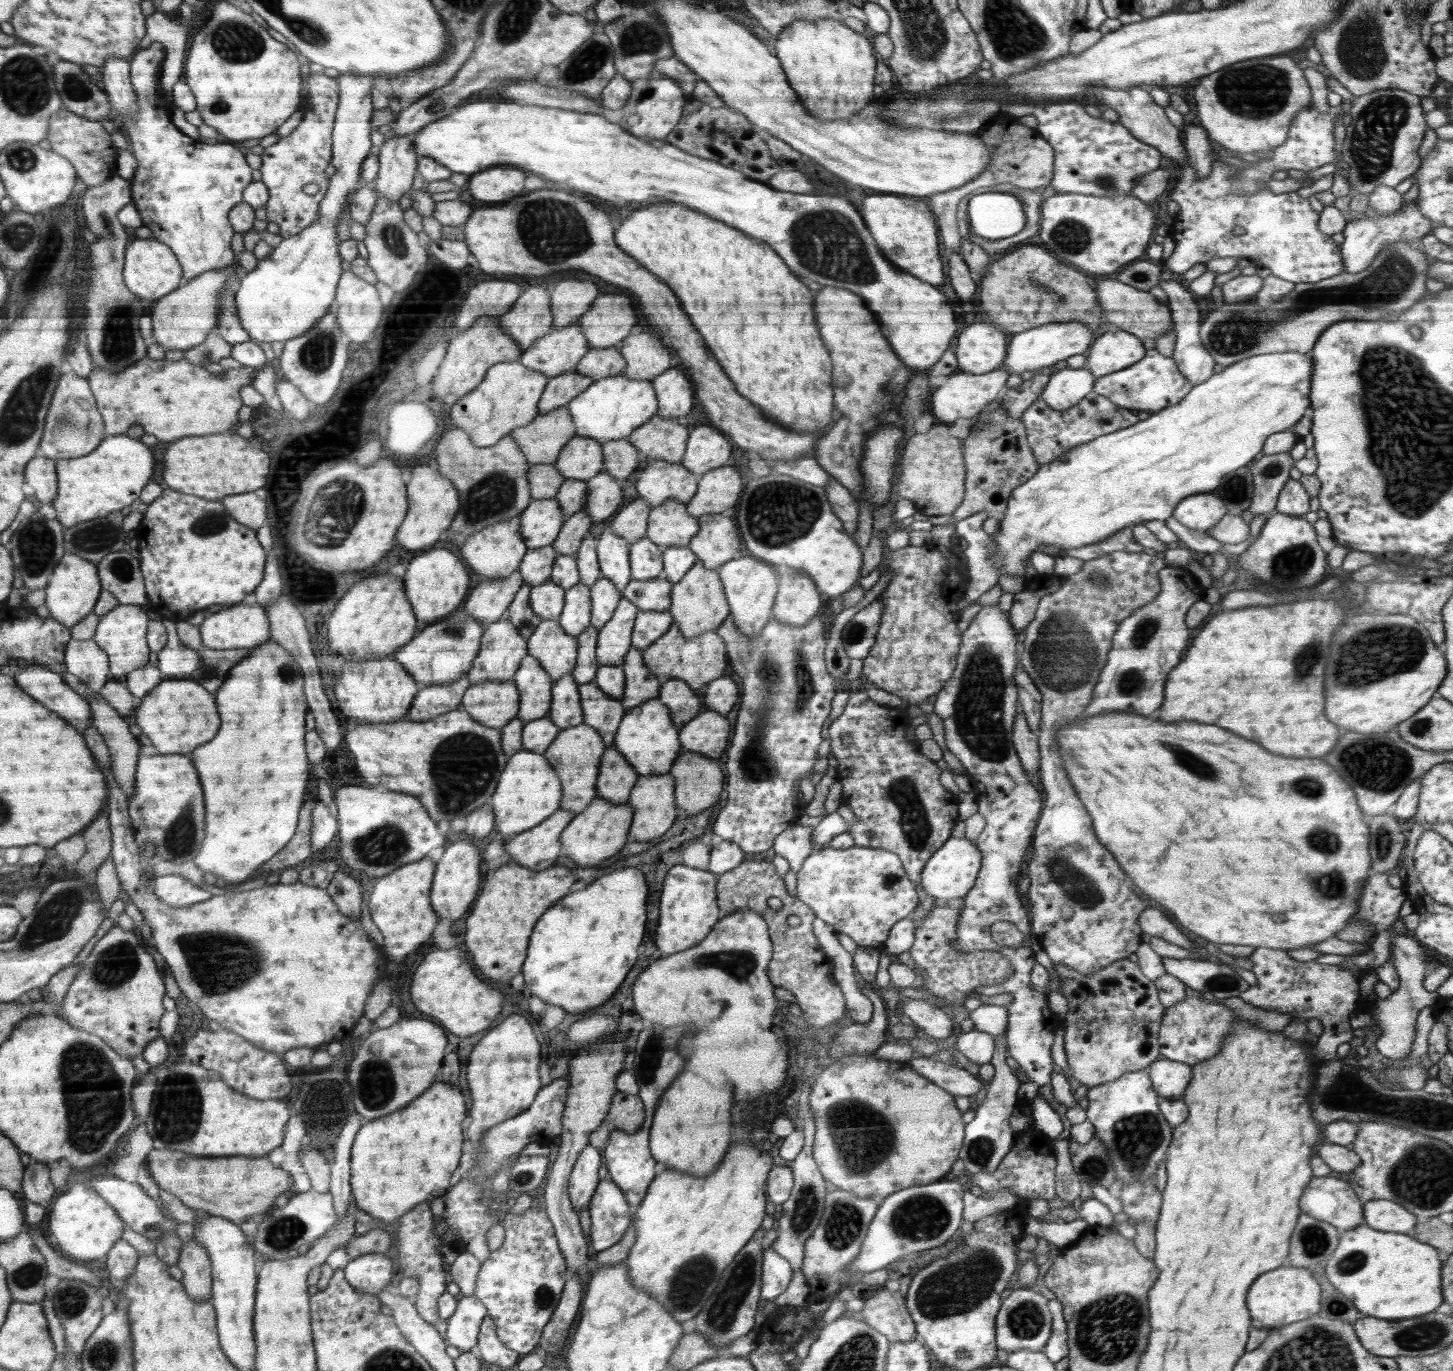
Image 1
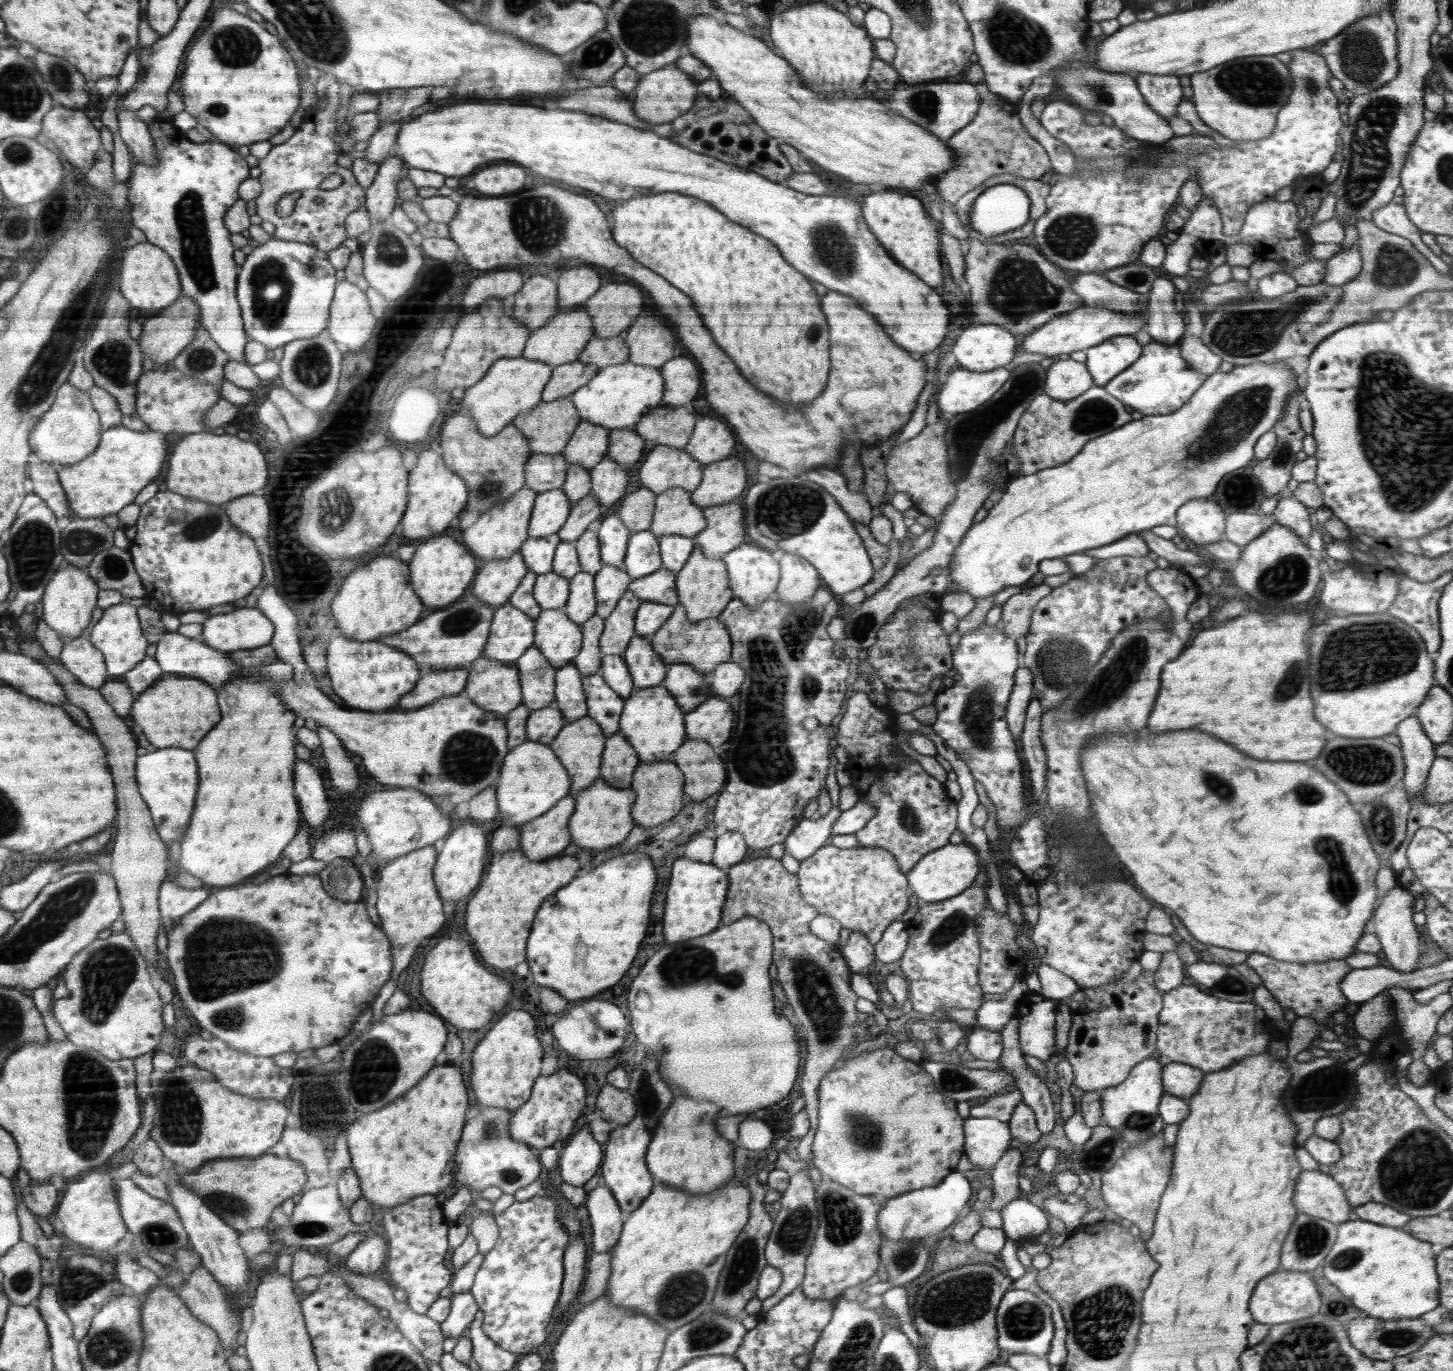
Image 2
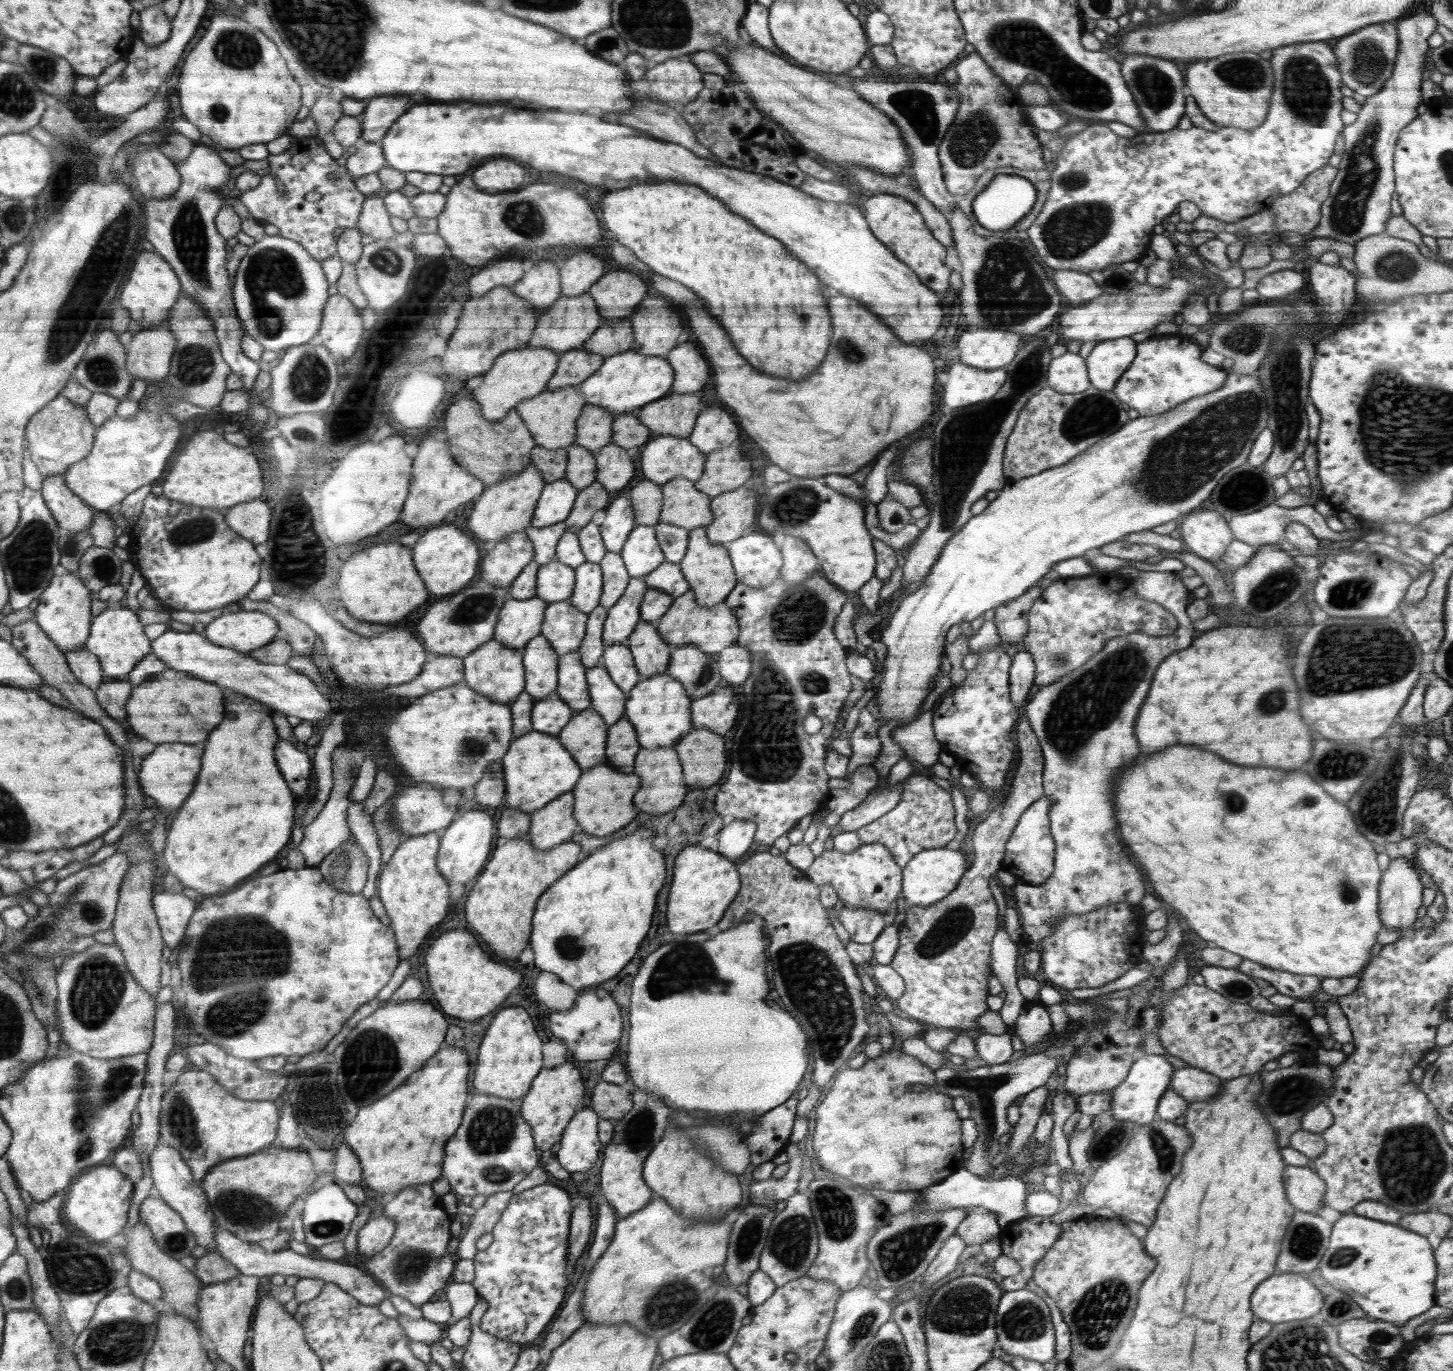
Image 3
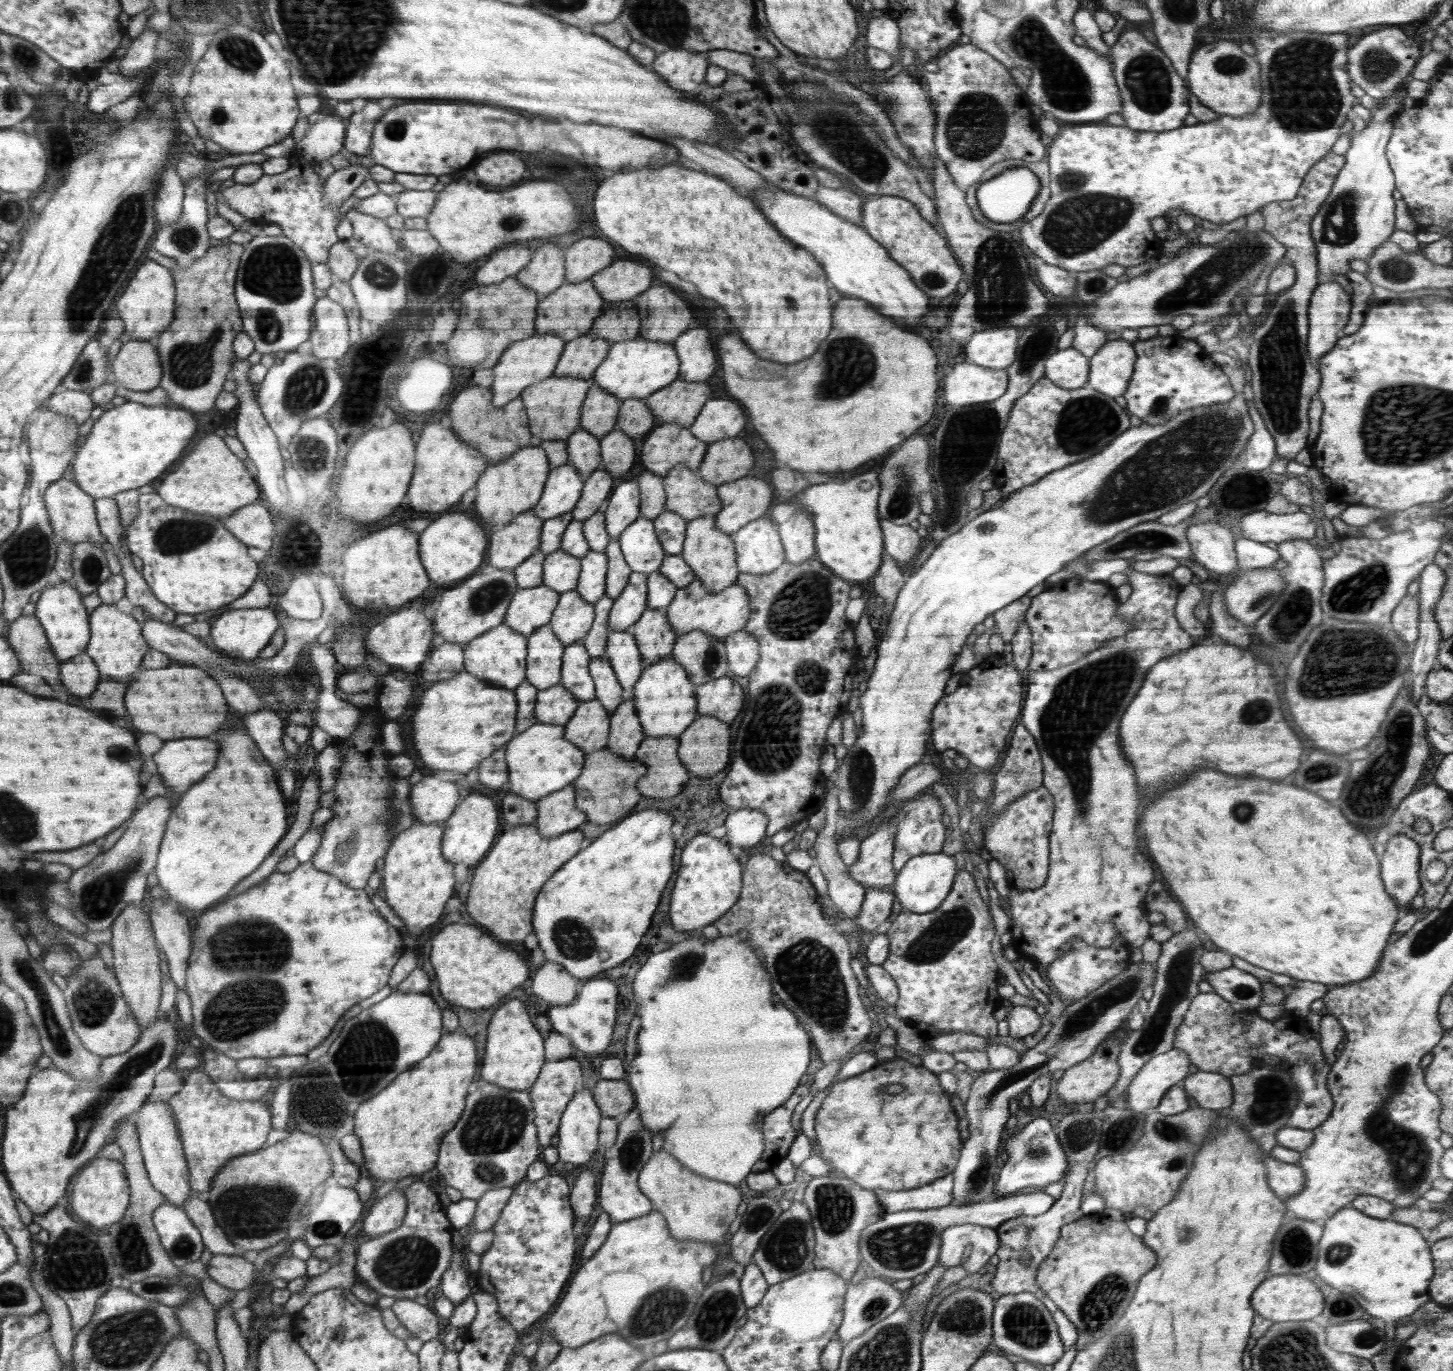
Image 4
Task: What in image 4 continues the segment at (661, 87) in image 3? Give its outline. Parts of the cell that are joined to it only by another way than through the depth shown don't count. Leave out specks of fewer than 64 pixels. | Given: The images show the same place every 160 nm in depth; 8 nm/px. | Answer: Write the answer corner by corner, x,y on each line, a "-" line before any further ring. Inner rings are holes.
686,48
671,49
657,56
652,68
660,76
668,76
668,84
682,92
695,92
705,81
708,63
708,52
696,53

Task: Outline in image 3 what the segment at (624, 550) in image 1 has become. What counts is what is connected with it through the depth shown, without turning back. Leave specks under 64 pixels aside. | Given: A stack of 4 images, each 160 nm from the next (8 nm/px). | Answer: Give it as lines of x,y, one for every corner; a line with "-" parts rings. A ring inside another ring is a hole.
628,491
617,494
606,508
606,517
599,526
607,552
621,553
628,535
636,526

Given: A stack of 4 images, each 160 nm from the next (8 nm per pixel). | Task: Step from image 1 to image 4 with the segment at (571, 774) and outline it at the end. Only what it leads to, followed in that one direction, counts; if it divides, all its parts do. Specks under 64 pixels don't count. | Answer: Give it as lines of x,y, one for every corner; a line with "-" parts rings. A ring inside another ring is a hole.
593,698
580,702
578,710
567,722
566,738
582,748
585,754
604,749
608,742
608,726
611,726
610,713
602,701

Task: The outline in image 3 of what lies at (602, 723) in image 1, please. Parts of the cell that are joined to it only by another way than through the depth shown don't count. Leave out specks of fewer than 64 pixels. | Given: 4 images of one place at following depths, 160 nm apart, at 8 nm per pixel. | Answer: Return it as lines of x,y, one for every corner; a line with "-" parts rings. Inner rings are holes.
602,665
585,672
591,708
603,716
608,724
616,724
626,715
628,694
616,685
610,673

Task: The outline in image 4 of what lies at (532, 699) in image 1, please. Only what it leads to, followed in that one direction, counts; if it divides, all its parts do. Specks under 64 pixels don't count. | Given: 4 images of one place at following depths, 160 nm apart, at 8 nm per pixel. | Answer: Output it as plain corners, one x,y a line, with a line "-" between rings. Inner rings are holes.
549,624
528,638
526,679
538,691
560,684
565,648

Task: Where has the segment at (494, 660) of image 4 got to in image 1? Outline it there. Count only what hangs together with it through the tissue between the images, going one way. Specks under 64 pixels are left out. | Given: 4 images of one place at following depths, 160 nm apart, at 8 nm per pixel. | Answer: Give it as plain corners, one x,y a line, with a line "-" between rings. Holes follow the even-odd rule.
514,679
487,680
471,685
463,694
460,708
466,709
488,728
506,727
519,714
520,696

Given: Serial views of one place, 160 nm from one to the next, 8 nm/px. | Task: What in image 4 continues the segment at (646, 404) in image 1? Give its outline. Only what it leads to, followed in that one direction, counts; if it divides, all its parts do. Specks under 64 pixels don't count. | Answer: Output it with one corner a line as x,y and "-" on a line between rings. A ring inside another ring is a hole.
637,336
634,340
615,342
612,345
610,354
595,371
593,382
620,398
620,402
632,398
645,400
680,378
680,366
680,356
673,343

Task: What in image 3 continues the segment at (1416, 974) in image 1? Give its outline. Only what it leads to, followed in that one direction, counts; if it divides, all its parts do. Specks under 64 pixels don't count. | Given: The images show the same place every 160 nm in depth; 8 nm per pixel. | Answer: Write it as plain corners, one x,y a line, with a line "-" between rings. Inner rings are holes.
1405,856
1392,858
1390,865
1383,872
1379,885
1380,919
1383,928
1393,928
1401,932
1401,938
1410,930
1419,925
1417,911
1421,906
1424,885
1420,881
1419,870
1413,860
1407,860

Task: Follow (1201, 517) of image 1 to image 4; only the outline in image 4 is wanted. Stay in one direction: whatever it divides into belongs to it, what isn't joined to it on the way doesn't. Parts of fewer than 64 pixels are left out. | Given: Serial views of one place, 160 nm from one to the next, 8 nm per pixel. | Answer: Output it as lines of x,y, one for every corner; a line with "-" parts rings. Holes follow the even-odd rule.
1201,522
1186,530
1193,560
1216,574
1237,572
1237,556
1232,532
1220,524

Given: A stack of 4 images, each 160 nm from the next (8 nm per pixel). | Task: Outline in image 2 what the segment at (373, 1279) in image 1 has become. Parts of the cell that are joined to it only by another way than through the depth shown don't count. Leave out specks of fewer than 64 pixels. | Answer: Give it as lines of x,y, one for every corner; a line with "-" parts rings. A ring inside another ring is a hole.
370,1229
366,1240
355,1247
342,1266
354,1274
374,1275
378,1268
385,1266
386,1256
382,1254
386,1254
386,1240
376,1236
376,1233

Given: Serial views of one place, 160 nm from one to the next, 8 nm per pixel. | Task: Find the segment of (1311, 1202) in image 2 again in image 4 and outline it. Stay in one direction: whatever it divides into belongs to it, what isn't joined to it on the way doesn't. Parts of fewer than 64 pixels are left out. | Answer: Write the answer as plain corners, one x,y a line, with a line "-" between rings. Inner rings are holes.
1271,1156
1264,1159
1268,1186
1282,1200
1296,1196
1305,1185
1306,1175
1298,1164
1287,1163

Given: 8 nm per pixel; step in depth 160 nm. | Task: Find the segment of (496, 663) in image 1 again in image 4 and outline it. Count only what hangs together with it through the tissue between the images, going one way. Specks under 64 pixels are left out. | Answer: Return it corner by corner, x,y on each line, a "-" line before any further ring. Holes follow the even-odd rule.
544,584
534,588
520,588
507,608
503,623
530,638
538,628
550,623
560,596
556,589

